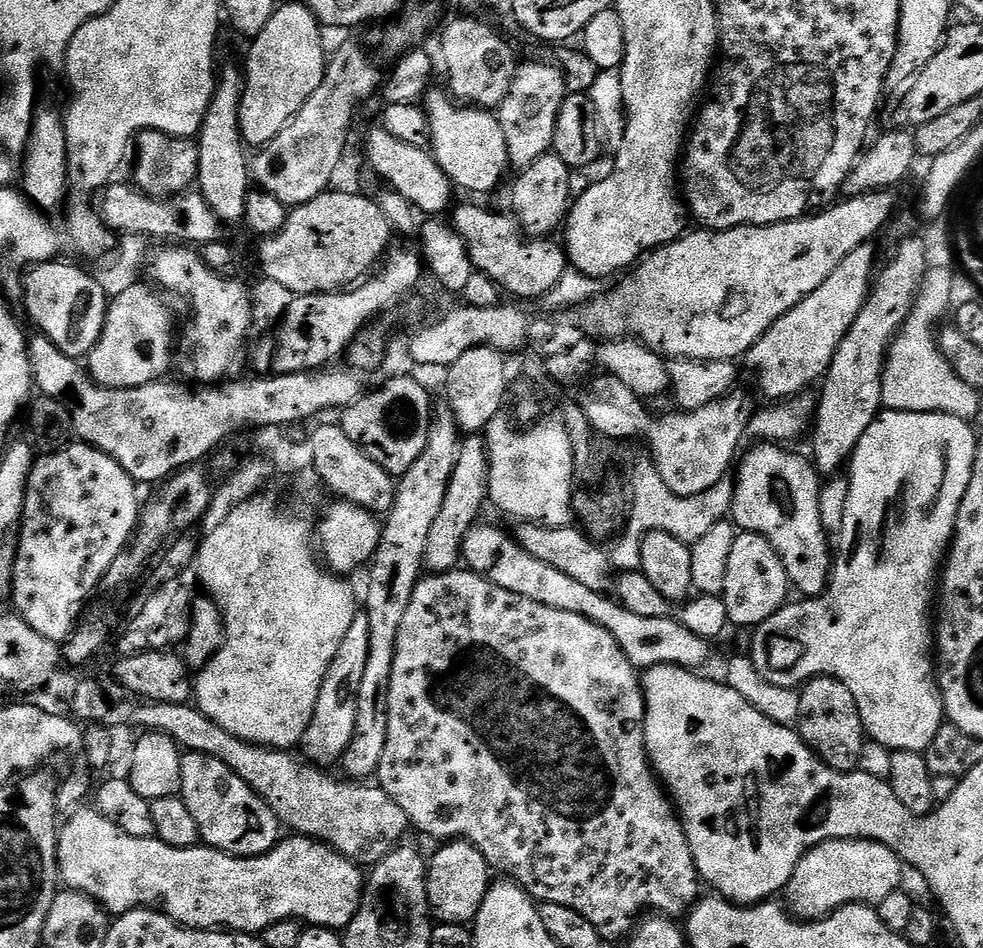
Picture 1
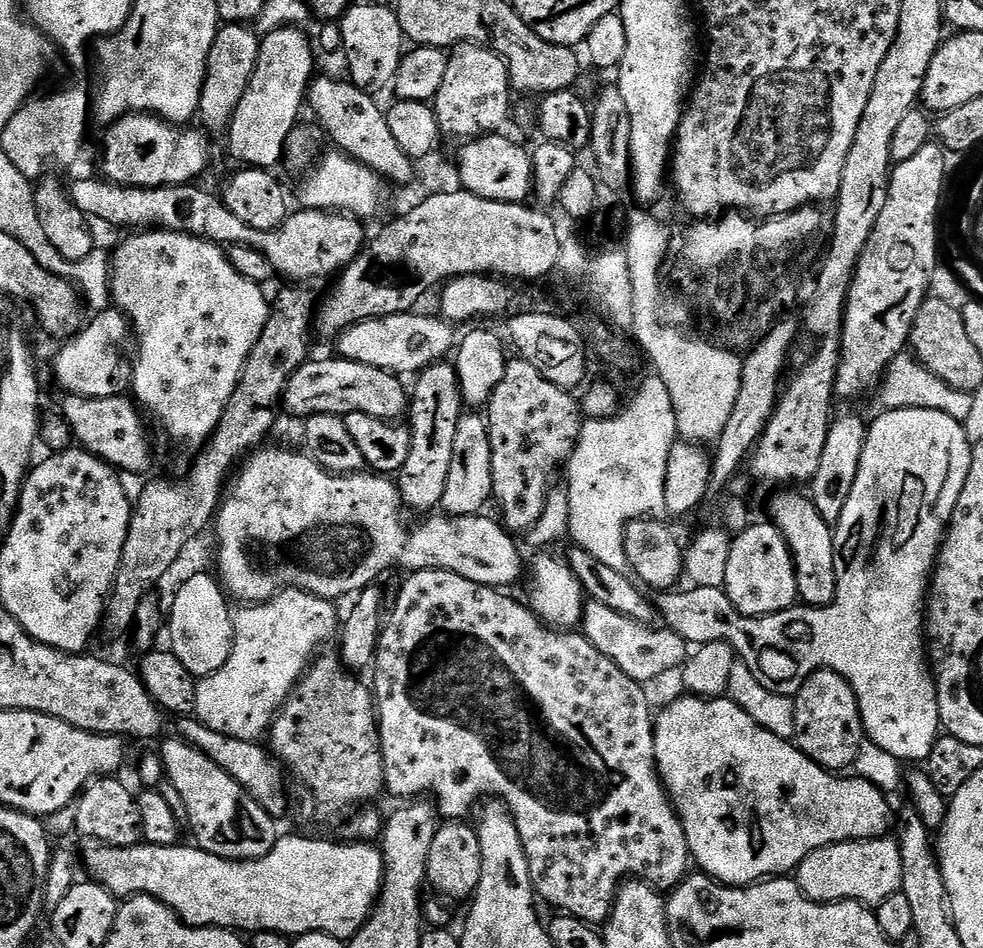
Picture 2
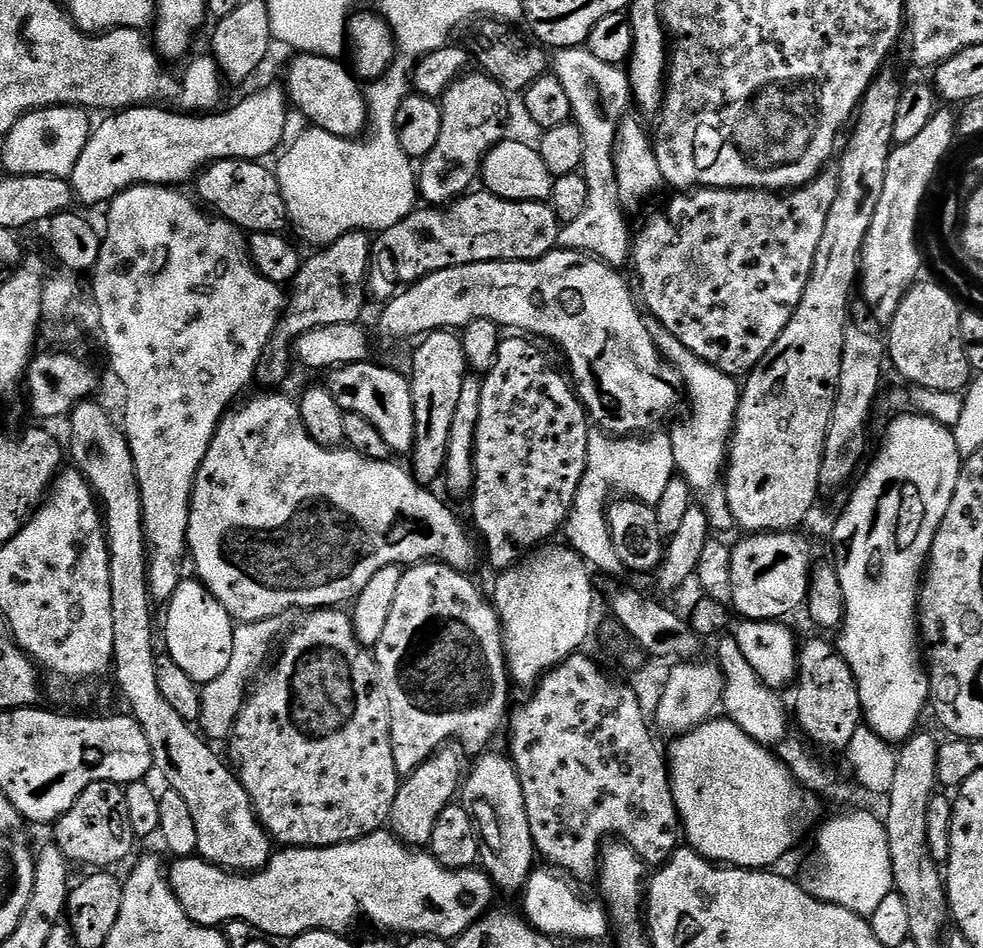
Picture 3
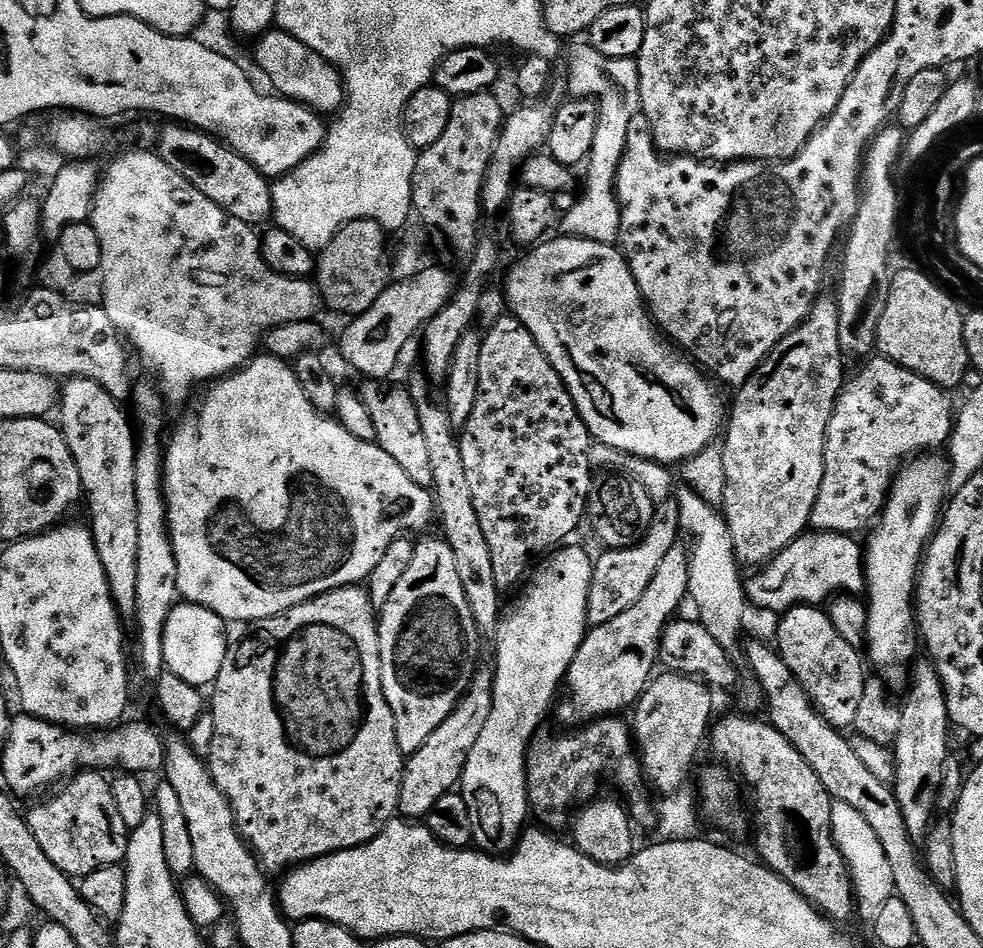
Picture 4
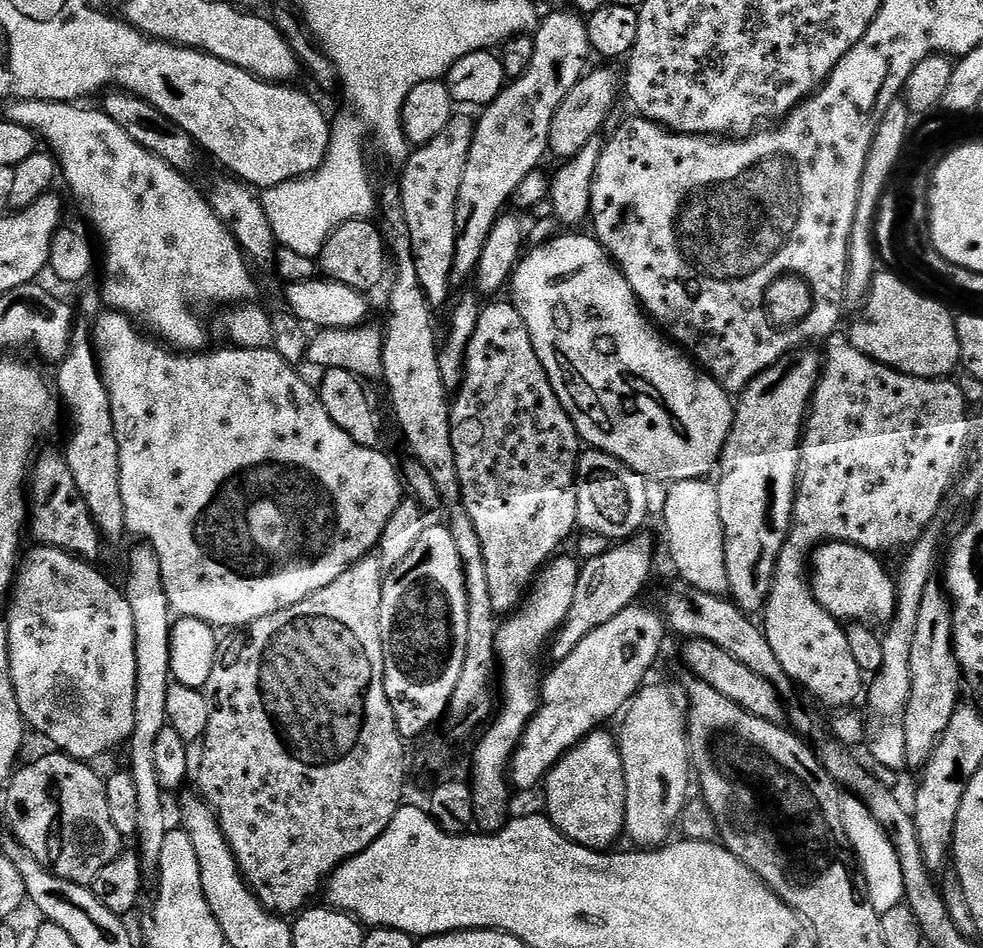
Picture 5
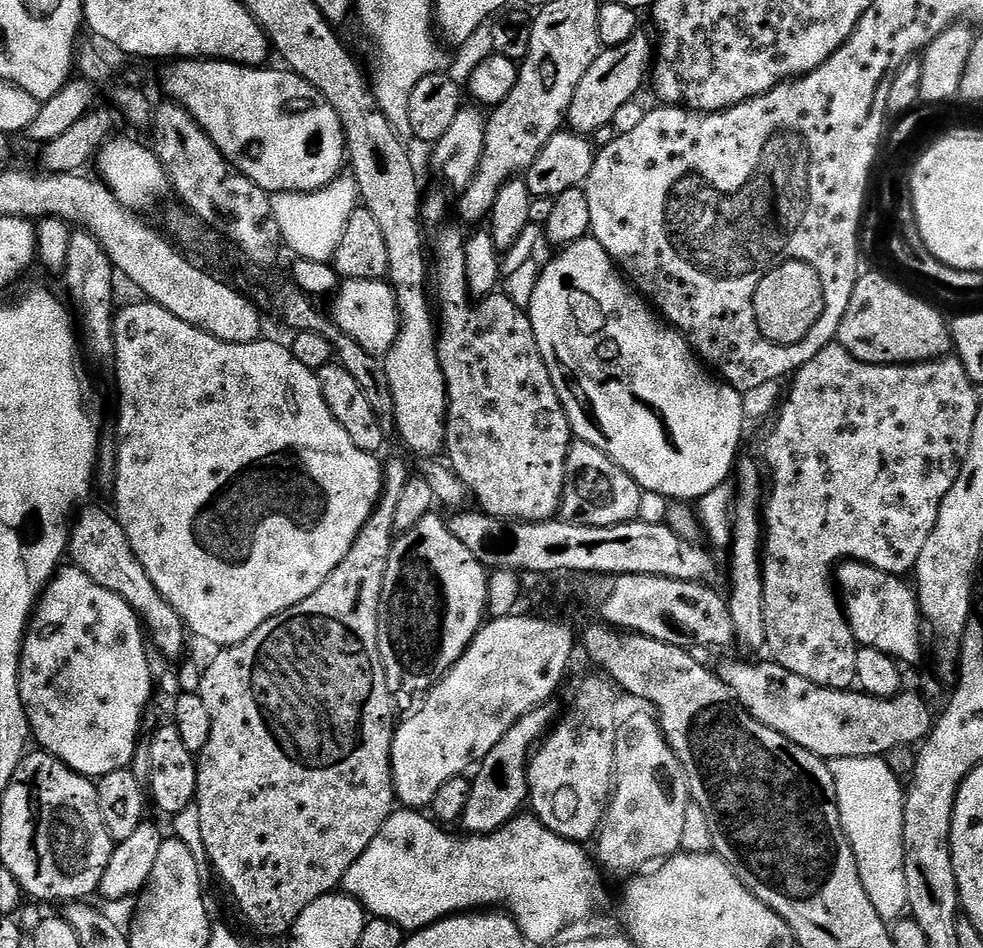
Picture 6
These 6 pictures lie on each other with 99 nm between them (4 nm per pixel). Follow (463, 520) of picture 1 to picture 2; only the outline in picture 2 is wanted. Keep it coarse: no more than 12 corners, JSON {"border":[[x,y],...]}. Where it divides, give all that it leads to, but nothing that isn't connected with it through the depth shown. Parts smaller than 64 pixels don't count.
{"border":[[461,415],[440,508],[481,515],[492,500],[485,417]]}

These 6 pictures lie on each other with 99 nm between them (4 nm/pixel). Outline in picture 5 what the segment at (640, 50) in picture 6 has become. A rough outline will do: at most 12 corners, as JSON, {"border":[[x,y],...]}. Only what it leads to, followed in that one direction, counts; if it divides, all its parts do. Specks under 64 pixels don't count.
{"border":[[615,67],[566,94],[550,125],[551,155],[577,156],[601,135],[622,92]]}

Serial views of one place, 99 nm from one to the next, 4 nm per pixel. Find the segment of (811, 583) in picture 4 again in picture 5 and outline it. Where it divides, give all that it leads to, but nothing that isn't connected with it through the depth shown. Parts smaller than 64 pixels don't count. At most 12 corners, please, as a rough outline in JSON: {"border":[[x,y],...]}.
{"border":[[820,545],[814,598],[835,620],[891,624],[896,582],[877,553]]}

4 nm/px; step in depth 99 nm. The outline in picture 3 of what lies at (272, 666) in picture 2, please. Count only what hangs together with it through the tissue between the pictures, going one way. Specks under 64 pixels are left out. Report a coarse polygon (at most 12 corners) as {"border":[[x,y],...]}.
{"border":[[283,619],[241,623],[229,666],[205,683],[198,724],[231,737]]}

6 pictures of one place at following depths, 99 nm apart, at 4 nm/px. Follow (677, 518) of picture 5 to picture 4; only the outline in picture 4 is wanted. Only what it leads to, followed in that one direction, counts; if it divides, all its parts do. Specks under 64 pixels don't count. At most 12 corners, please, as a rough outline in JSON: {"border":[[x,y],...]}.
{"border":[[690,487],[676,494],[692,538],[689,599],[730,654],[748,599],[728,523]]}

